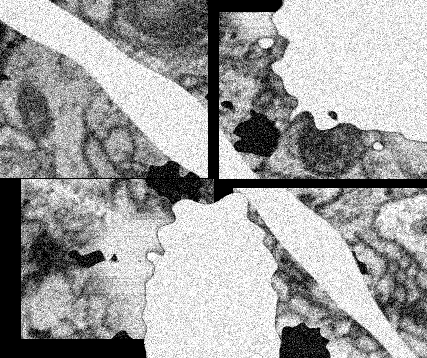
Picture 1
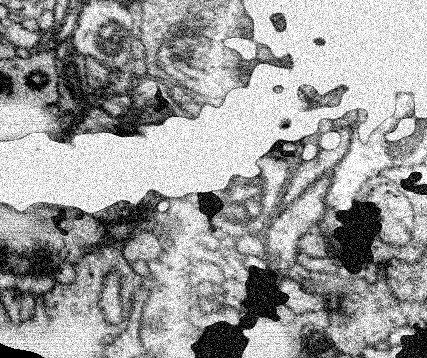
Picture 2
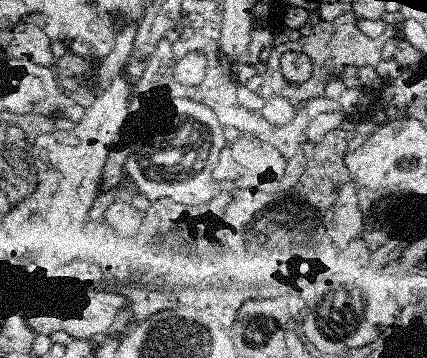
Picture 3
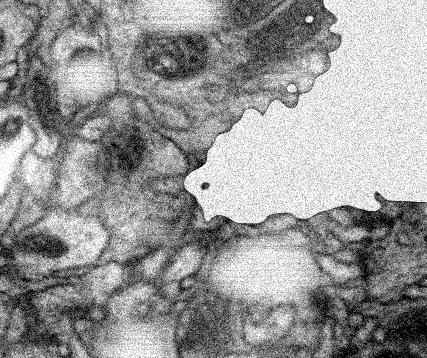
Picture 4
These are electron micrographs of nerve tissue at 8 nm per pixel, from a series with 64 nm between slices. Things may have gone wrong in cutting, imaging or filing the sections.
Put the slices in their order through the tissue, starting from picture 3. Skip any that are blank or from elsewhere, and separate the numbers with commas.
3, 1, 2, 4

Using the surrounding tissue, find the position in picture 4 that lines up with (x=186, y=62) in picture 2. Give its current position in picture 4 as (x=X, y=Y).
(x=151, y=69)

